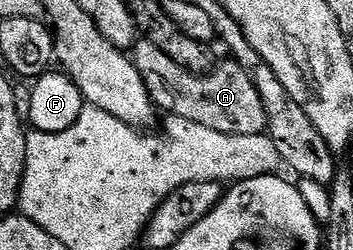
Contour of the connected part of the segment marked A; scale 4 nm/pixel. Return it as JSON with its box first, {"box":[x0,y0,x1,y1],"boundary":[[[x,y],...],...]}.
{"box":[131,38,267,136],"boundary":[[[141,38],[131,49],[133,65],[139,70],[149,91],[149,98],[158,109],[169,116],[187,118],[187,122],[199,122],[207,130],[219,130],[219,134],[232,136],[260,136],[266,131],[267,117],[263,98],[255,86],[253,76],[232,58],[225,58],[204,74],[198,74],[179,66],[150,40]]]}

